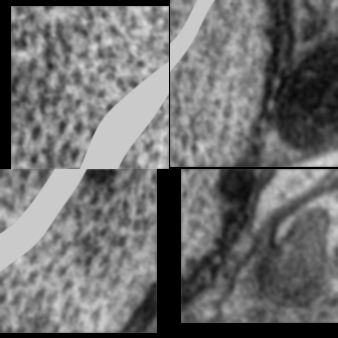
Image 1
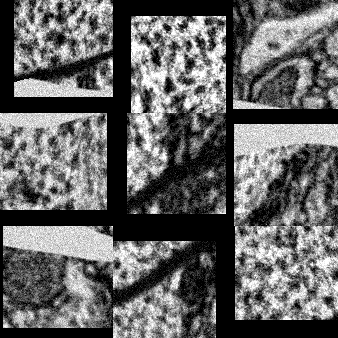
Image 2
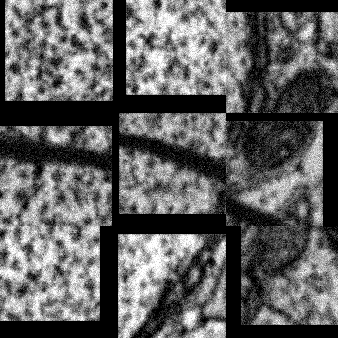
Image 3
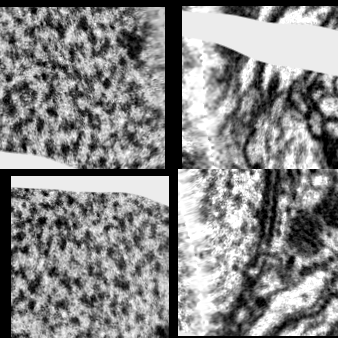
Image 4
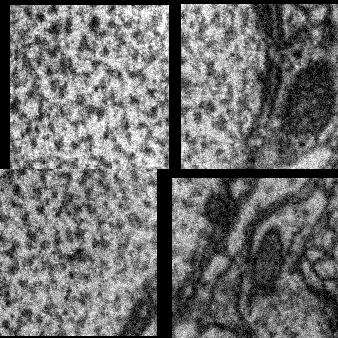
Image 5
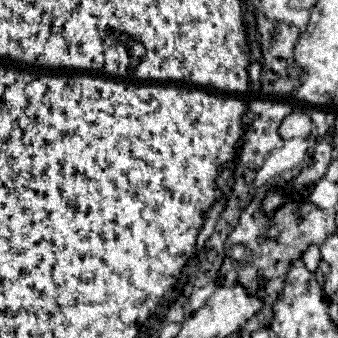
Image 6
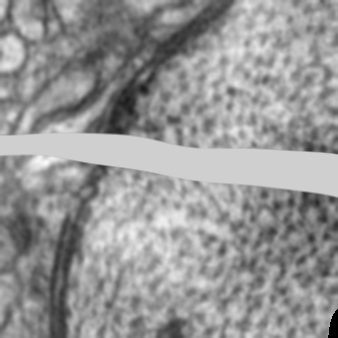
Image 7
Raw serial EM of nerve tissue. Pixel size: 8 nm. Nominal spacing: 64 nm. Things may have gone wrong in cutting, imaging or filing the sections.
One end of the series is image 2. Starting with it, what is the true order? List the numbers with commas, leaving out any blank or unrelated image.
2, 1, 3, 5, 4, 7, 6

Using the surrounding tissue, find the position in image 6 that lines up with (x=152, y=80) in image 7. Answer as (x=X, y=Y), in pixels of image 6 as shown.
(x=198, y=228)

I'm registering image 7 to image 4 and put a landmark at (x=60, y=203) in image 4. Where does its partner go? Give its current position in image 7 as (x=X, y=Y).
(x=286, y=209)

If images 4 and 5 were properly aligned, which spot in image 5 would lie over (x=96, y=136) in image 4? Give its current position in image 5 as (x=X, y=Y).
(x=105, y=132)

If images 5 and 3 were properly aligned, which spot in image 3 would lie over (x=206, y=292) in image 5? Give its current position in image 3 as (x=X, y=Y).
(x=214, y=276)

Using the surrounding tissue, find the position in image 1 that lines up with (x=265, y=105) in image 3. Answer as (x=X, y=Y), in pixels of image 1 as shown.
(x=285, y=79)

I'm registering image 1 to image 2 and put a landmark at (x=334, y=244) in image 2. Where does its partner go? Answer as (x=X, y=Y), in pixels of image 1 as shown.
(x=215, y=44)

